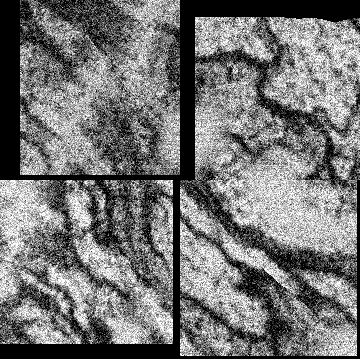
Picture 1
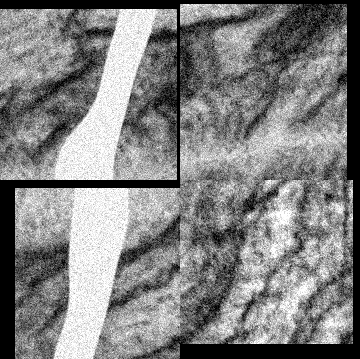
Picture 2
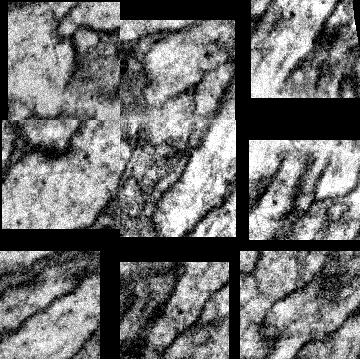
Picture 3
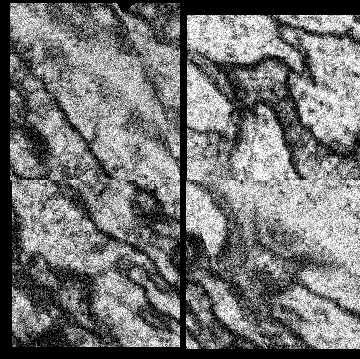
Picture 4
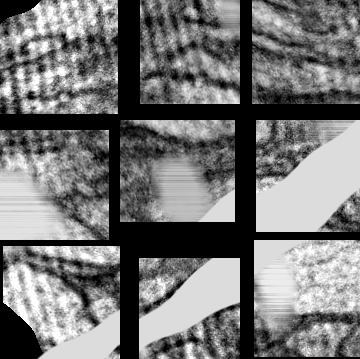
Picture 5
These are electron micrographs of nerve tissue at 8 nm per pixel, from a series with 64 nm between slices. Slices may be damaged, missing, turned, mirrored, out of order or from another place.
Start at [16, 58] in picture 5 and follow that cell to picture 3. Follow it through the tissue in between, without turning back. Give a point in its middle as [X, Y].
[342, 174]

